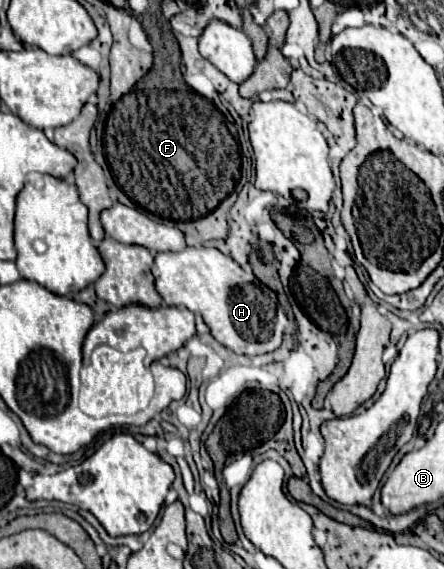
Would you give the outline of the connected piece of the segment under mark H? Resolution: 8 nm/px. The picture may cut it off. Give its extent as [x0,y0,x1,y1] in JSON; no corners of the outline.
[151,248,277,354]

